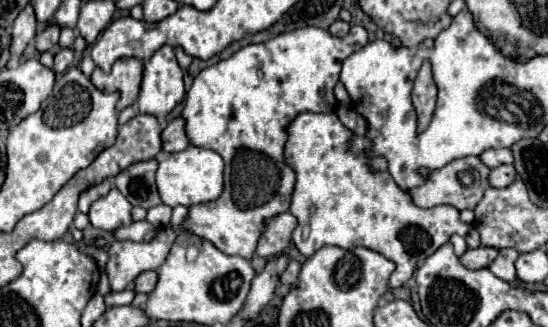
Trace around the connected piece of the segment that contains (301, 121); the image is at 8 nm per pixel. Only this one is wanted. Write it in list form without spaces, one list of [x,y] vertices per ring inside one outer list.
[[[304,112],[304,114],[298,114],[298,116],[296,116],[296,120],[294,120],[294,122],[290,124],[290,128],[288,128],[288,144],[286,144],[286,152],[284,152],[286,162],[288,162],[288,164],[294,168],[294,172],[296,172],[296,186],[294,186],[294,192],[292,192],[290,212],[298,218],[298,226],[296,226],[296,230],[294,230],[292,240],[294,240],[296,248],[300,250],[300,254],[302,254],[304,258],[310,258],[318,248],[322,248],[322,246],[326,246],[326,244],[338,246],[338,248],[344,248],[344,250],[350,250],[350,248],[356,248],[356,246],[364,246],[364,248],[368,248],[368,250],[376,250],[376,252],[380,252],[382,256],[386,256],[388,260],[392,260],[392,262],[396,264],[396,270],[394,270],[394,274],[390,276],[390,288],[400,288],[404,282],[408,282],[408,280],[412,278],[414,270],[418,268],[416,258],[410,256],[410,254],[406,252],[406,248],[404,248],[404,236],[438,236],[438,246],[442,246],[444,242],[450,240],[452,234],[466,236],[466,234],[470,232],[472,224],[462,222],[460,216],[458,216],[458,210],[456,210],[454,206],[434,206],[434,208],[428,208],[428,210],[418,208],[418,206],[410,200],[410,194],[404,192],[404,190],[400,190],[388,172],[376,172],[376,174],[374,174],[374,172],[368,170],[368,160],[362,156],[362,150],[364,150],[366,146],[370,146],[368,138],[364,138],[364,136],[352,136],[352,132],[338,120],[336,114],[312,114],[312,112]]]

